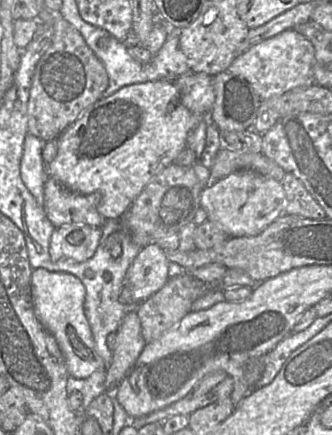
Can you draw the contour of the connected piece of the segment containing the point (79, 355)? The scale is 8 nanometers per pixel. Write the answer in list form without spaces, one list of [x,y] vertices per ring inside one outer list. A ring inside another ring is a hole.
[[[36,268],[31,273],[31,295],[34,312],[42,326],[56,339],[69,376],[76,379],[89,377],[100,368],[105,368],[97,353],[91,328],[84,314],[85,288],[74,275]]]

